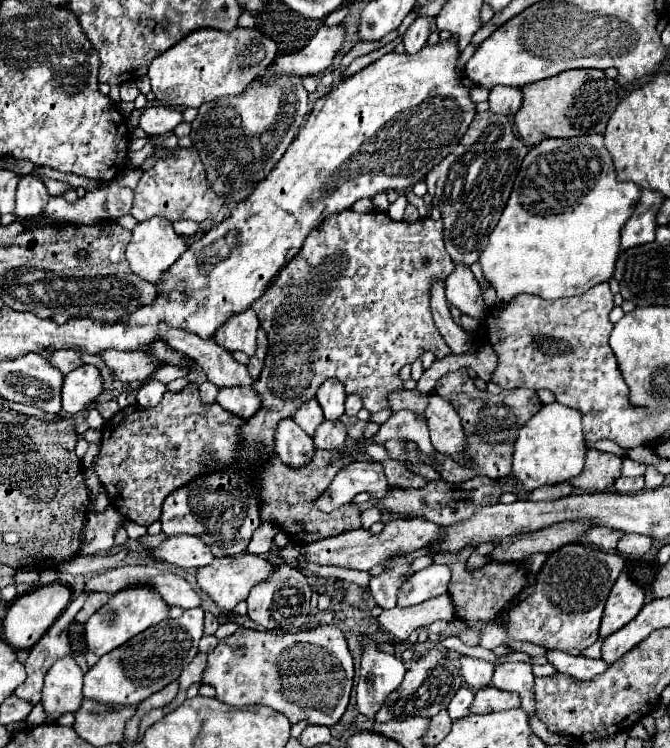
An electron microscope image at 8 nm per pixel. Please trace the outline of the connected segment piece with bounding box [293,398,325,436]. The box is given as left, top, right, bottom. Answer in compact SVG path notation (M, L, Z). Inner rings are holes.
M317 398L301 404L301 408L297 408L297 412L293 414L293 420L309 434L313 436L315 428L325 420L323 418L323 412L321 412L321 406L317 404Z

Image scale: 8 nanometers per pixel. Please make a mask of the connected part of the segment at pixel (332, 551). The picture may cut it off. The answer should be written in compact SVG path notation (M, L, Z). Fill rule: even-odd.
M397 518L385 524L385 528L379 534L371 534L369 530L349 530L339 536L323 538L317 544L301 546L303 558L315 564L325 566L341 566L341 568L355 568L355 570L371 570L377 564L383 564L391 556L407 554L413 550L429 548L433 542L441 538L441 526L423 520L423 518Z

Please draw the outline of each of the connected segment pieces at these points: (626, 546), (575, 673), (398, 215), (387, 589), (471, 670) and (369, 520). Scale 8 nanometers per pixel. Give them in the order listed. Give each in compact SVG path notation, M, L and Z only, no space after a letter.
M625 534L619 544L617 544L617 552L621 554L631 554L631 556L643 556L645 552L651 550L653 540L649 536L641 536L641 534Z
M547 650L545 658L557 672L563 672L575 680L593 680L595 676L603 674L609 668L609 664L605 664L601 658L591 660L591 658L571 656L557 650Z
M399 194L399 198L393 204L389 204L389 212L387 214L391 214L393 220L403 220L405 206L407 206L407 198L405 198L405 194Z
M399 562L393 568L371 578L369 590L371 590L377 606L395 608L395 598L397 598L401 584L407 580L407 576L405 576L407 570L409 570L409 562Z
M471 656L461 658L461 670L463 670L463 678L467 680L469 686L489 686L493 672L495 672L495 664L489 664L485 660L477 660Z
M373 506L373 508L369 508L369 510L365 510L363 512L363 528L371 528L375 522L379 522L381 520L381 516L383 516L383 508L379 508L379 506Z

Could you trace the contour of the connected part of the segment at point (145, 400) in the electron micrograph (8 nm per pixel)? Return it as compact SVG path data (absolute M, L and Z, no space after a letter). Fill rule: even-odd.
M151 380L151 382L147 382L147 384L143 384L143 386L139 388L139 392L137 392L137 402L139 402L141 406L155 406L157 402L161 402L165 390L167 390L165 384L161 384L161 382L157 382L157 380Z

